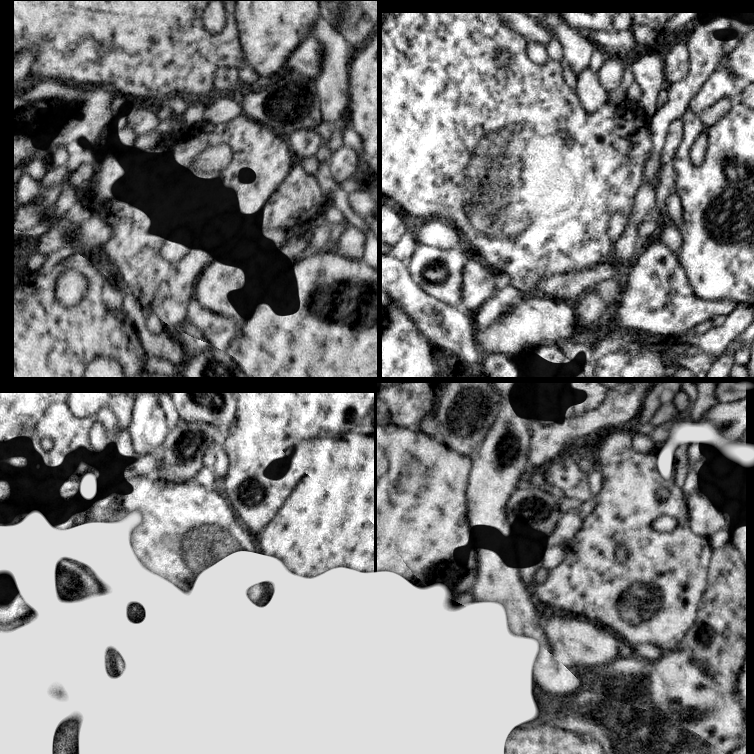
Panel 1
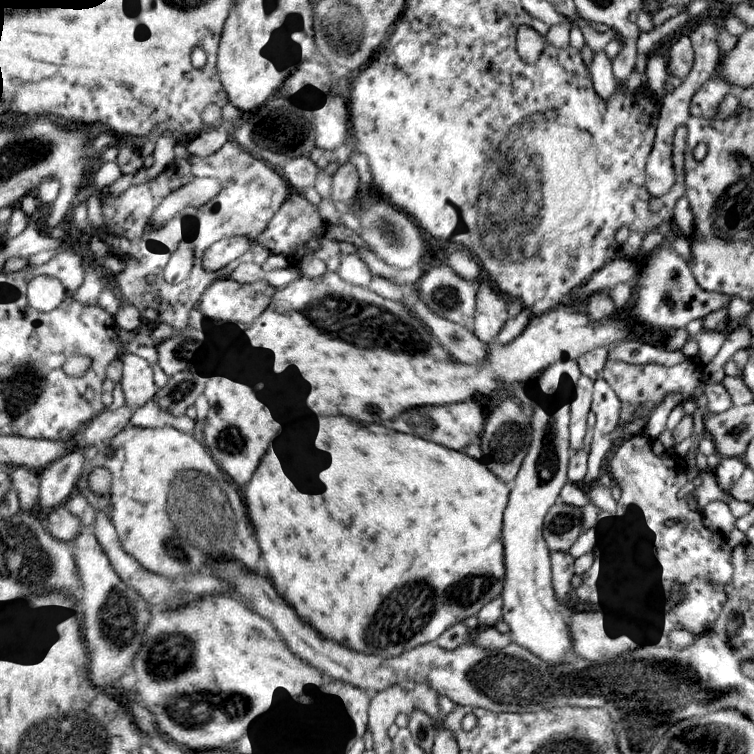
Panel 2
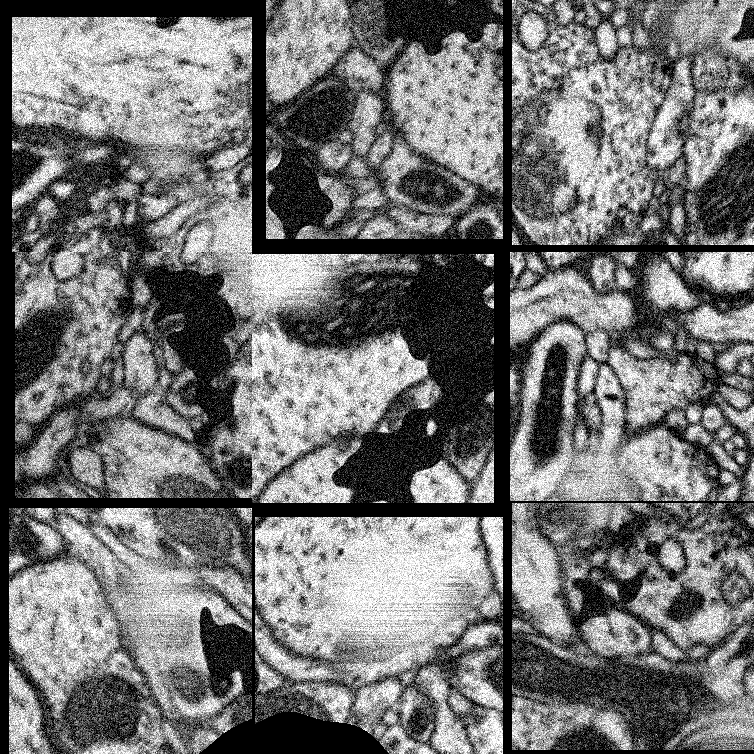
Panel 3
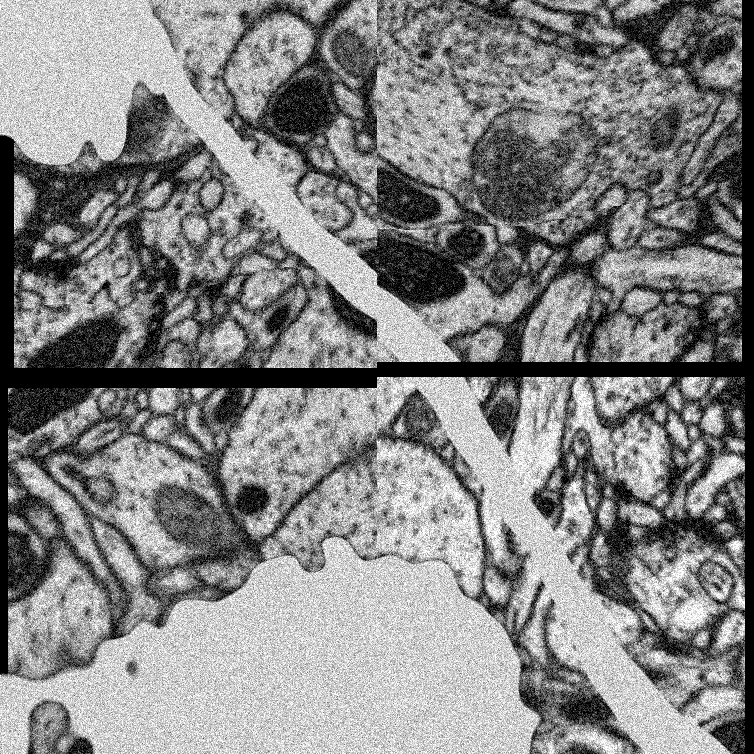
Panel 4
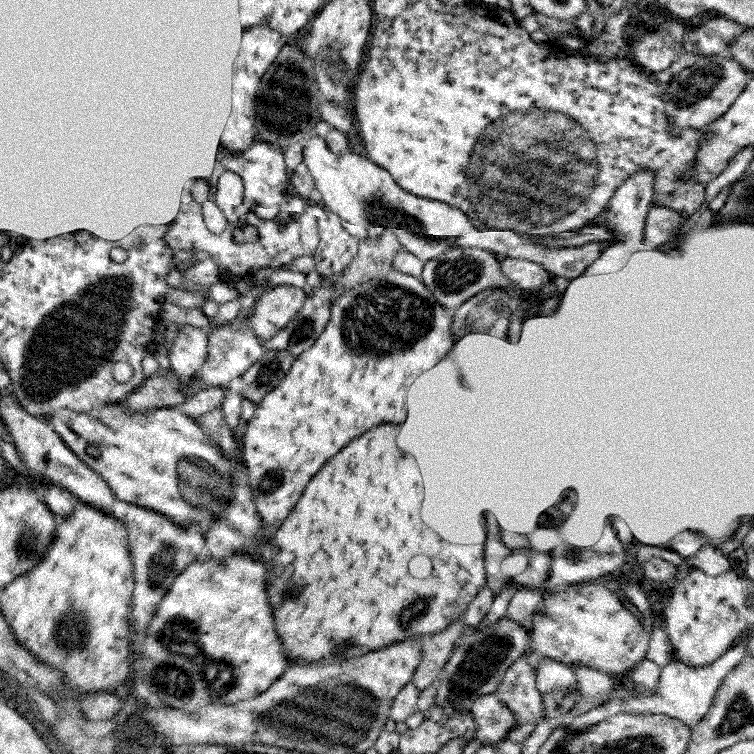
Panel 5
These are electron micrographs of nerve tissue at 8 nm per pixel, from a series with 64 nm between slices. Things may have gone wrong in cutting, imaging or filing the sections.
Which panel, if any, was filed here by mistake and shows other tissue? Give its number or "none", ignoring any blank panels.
none

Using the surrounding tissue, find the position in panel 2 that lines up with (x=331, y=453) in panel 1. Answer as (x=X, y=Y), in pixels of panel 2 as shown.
(x=348, y=435)

